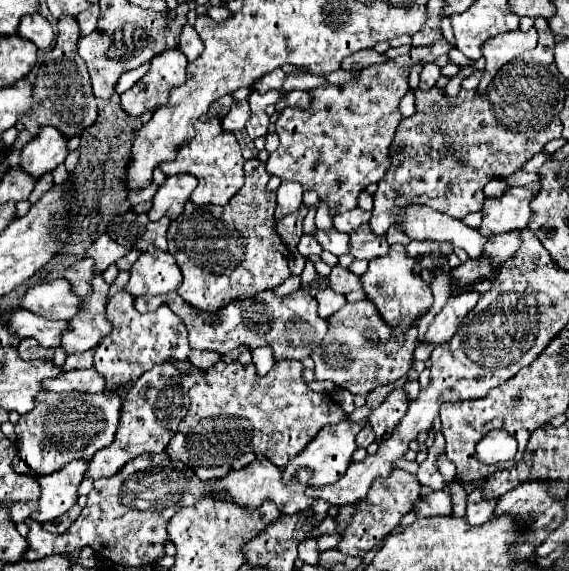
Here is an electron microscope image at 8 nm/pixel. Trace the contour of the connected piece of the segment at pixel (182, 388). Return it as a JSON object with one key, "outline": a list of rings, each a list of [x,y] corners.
{"outline":[[[162,363],[146,371],[130,389],[118,389],[116,393],[122,395],[122,411],[120,411],[120,425],[114,435],[114,441],[110,447],[104,447],[94,455],[90,461],[90,467],[86,475],[100,479],[114,475],[126,461],[142,455],[144,451],[150,453],[162,453],[176,433],[178,423],[184,419],[190,407],[190,387],[198,383],[198,379],[204,379],[206,371],[194,367],[190,363],[190,373],[184,375],[176,365]]]}

